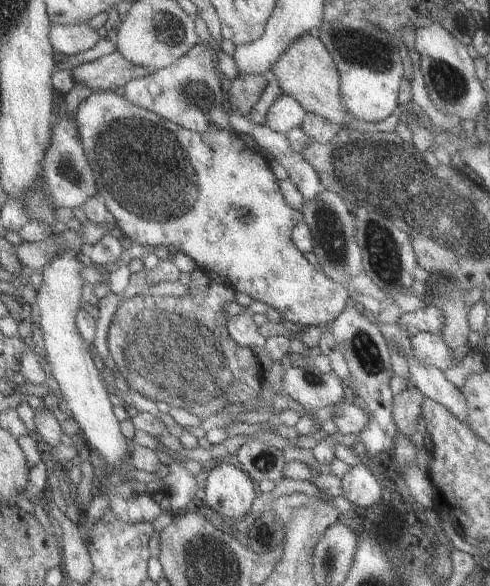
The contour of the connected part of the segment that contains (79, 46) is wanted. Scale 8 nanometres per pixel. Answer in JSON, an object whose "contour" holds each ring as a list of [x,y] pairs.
{"contour":[[[53,23],[50,31],[54,49],[58,53],[80,55],[93,48],[96,36],[90,25],[62,25]]]}

